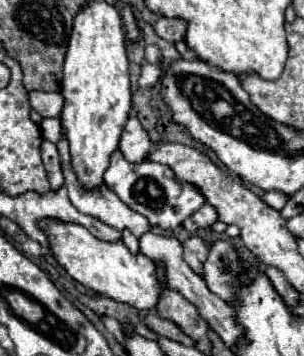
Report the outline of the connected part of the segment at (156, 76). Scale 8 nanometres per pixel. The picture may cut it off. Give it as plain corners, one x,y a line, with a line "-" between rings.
161,62
143,64
141,78
139,78
139,86
141,88
149,88
149,86
155,86
159,80
161,80

